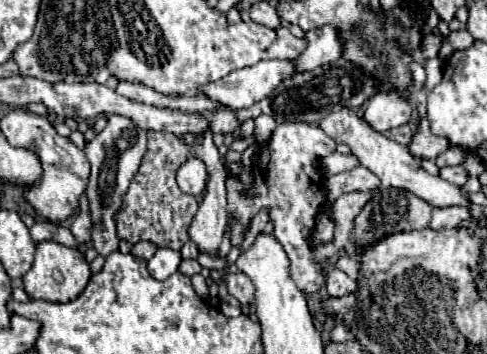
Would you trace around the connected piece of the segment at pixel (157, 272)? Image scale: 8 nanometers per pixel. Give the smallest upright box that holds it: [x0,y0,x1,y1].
[149,247,181,281]

